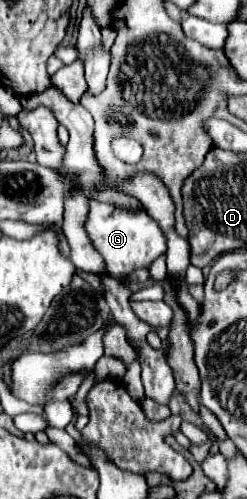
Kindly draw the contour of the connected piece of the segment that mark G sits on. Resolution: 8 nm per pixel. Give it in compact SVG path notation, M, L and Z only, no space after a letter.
M88 200L86 216L88 238L104 258L104 272L122 280L138 268L148 268L160 254L166 252L166 238L158 224L144 210L122 210L120 206Z

